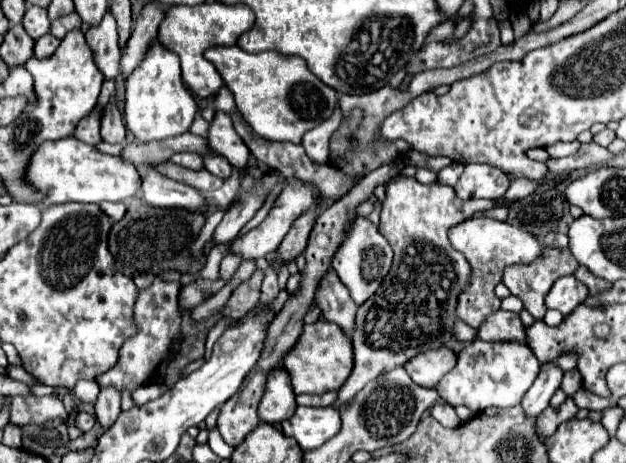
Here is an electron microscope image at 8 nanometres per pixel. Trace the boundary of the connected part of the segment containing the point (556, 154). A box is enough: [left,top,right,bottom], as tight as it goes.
[547,142,575,158]

